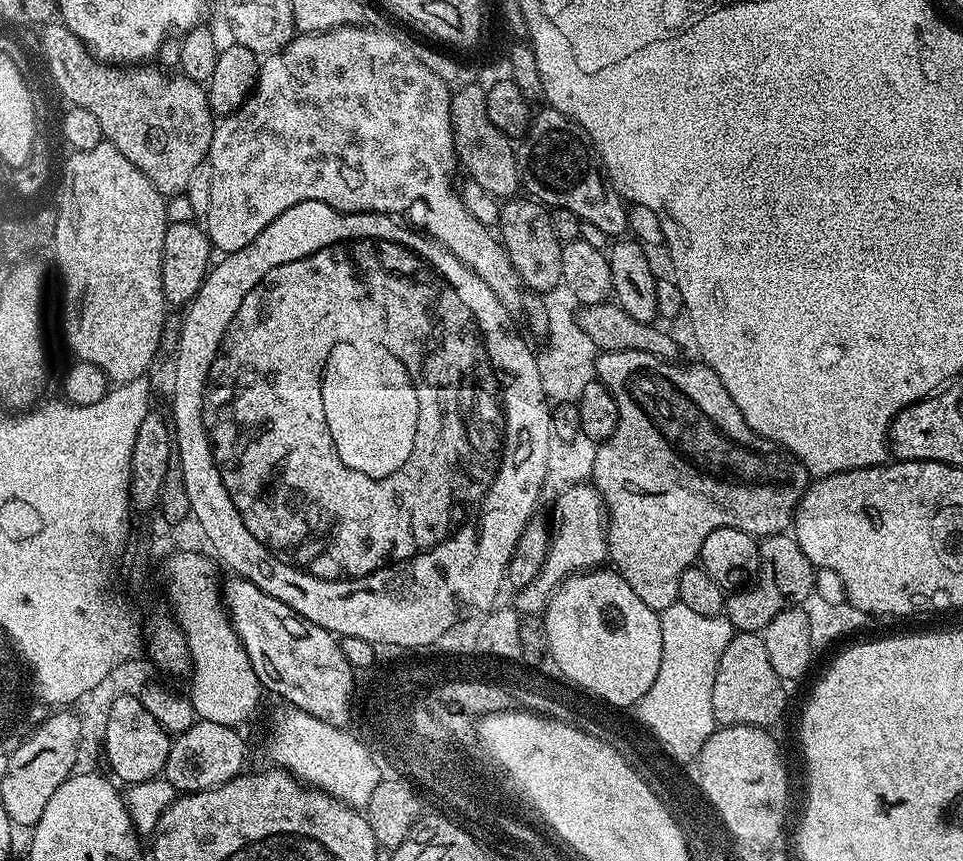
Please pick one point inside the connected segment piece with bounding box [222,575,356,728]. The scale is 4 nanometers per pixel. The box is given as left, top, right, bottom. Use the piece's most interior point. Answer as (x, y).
(296, 659)

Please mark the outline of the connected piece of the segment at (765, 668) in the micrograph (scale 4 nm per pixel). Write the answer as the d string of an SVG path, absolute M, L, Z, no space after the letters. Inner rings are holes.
M736 632L730 646L722 650L715 678L714 713L720 726L754 726L771 729L784 716L788 704L785 681L774 674L770 666L770 654L766 654L766 642L759 632Z

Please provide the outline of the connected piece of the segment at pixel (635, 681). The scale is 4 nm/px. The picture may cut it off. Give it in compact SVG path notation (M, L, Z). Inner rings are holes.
M601 566L595 570L575 572L573 576L569 576L567 580L561 582L560 587L556 589L555 603L552 603L551 612L548 614L548 630L552 648L555 648L556 659L560 661L561 668L564 668L569 676L580 680L581 684L587 684L610 700L620 701L620 704L634 699L641 700L646 694L646 690L650 690L654 678L658 678L658 666L662 662L662 626L659 615L650 606L646 606L646 602L642 602L642 598L638 598L638 594L634 594L634 590L630 590L630 586L626 586L626 582L615 570Z

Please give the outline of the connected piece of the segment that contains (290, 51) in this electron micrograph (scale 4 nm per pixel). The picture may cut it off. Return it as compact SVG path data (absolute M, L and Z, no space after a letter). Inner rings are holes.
M348 24L345 28L335 28L329 32L309 32L307 34L296 34L292 40L279 52L272 55L265 55L262 63L260 64L260 72L256 75L256 86L252 89L247 100L236 109L235 112L230 113L228 116L219 117L215 121L212 129L212 137L210 138L210 146L208 147L208 155L206 157L206 172L208 168L208 205L204 208L204 220L202 219L202 227L204 233L207 234L208 240L212 243L213 249L220 254L231 254L242 250L246 246L250 246L250 242L254 242L254 238L258 238L258 234L262 234L262 230L266 230L266 226L270 226L270 222L274 222L274 218L278 218L278 214L282 214L282 210L290 210L290 206L298 206L298 202L326 202L326 206L334 206L334 210L339 212L382 212L385 216L394 216L397 218L403 217L403 212L408 212L407 219L411 221L417 229L423 231L424 235L432 237L442 246L446 246L446 250L450 250L450 254L454 254L454 258L458 258L458 262L462 262L466 266L470 266L470 270L474 270L474 274L478 274L478 278L482 278L482 282L486 282L486 286L490 286L490 290L494 290L494 294L498 297L498 302L502 302L502 306L506 306L506 310L513 318L520 318L526 312L526 289L522 278L518 278L518 270L514 270L514 266L510 262L510 258L506 254L503 243L498 239L497 233L491 227L483 225L478 222L466 210L466 206L460 198L457 185L452 185L452 171L458 168L458 159L455 152L454 138L452 137L451 130L451 100L453 93L448 90L449 81L445 77L434 73L424 64L423 59L419 55L415 56L402 41L396 36L391 36L388 32L383 32L380 28L368 28L369 26L361 26L358 24Z

